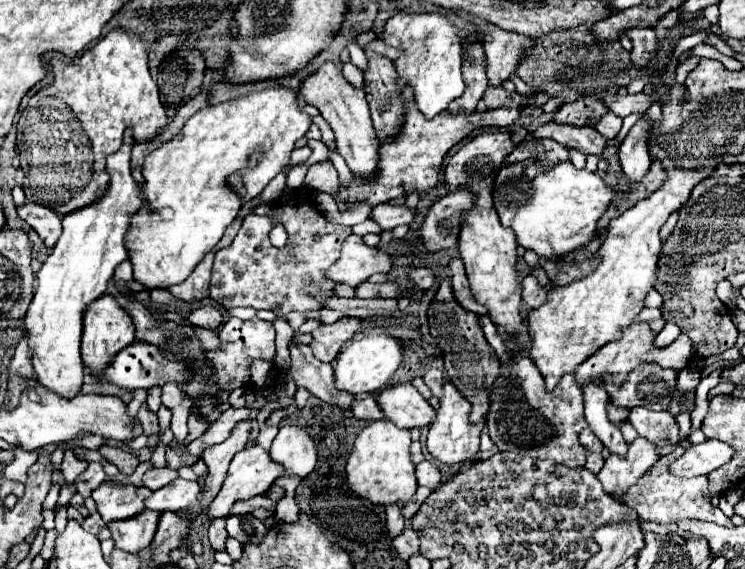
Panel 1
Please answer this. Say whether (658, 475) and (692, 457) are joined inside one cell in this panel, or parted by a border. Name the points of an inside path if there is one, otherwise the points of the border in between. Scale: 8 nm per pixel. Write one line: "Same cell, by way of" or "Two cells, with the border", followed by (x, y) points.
Two cells, with the border (690, 444), (683, 452), (683, 455), (679, 456), (669, 466), (669, 472), (675, 476), (685, 478), (706, 475)

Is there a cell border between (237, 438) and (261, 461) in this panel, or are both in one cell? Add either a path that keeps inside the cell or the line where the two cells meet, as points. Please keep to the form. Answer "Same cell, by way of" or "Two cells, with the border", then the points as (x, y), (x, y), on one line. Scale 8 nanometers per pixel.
Two cells, with the border (206, 512), (211, 502), (221, 491), (233, 456), (237, 452), (244, 450), (244, 448)

